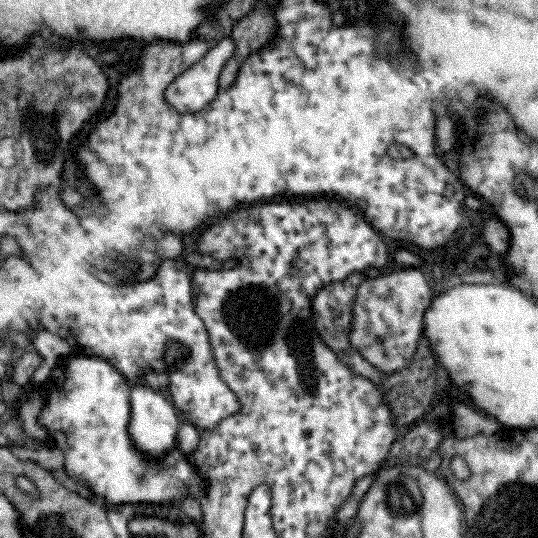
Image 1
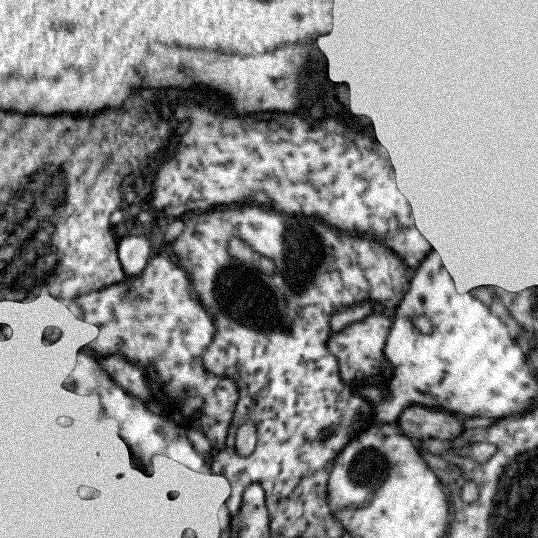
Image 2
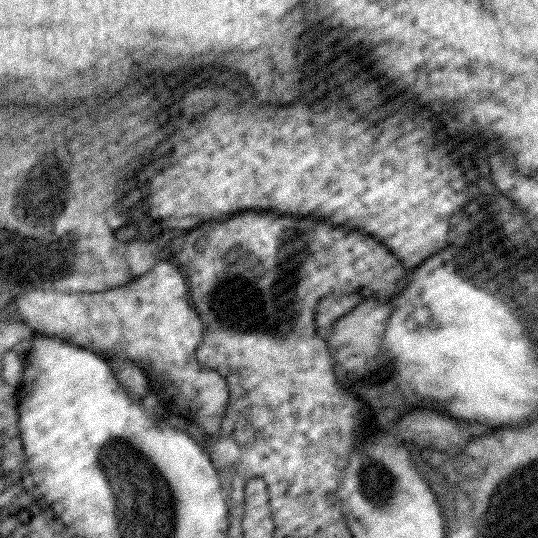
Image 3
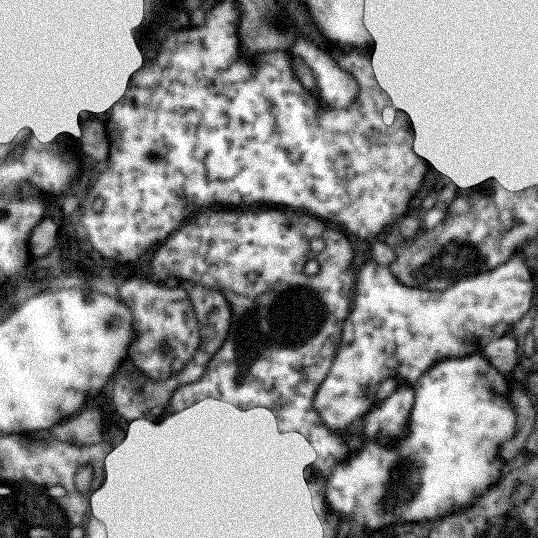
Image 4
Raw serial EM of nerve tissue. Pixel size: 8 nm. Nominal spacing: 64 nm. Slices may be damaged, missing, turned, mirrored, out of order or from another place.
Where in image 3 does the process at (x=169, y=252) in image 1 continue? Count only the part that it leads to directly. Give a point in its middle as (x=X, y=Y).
(x=141, y=256)

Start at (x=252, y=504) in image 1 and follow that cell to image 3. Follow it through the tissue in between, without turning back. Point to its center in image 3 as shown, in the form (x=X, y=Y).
(x=259, y=525)

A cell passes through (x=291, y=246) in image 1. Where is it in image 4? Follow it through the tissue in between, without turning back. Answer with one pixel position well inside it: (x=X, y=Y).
(x=268, y=369)

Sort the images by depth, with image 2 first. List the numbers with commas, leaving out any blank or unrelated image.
2, 3, 4, 1

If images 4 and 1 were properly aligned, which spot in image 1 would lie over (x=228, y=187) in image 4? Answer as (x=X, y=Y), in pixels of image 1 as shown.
(x=318, y=181)

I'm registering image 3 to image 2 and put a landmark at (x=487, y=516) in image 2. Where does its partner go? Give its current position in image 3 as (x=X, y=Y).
(x=479, y=537)

